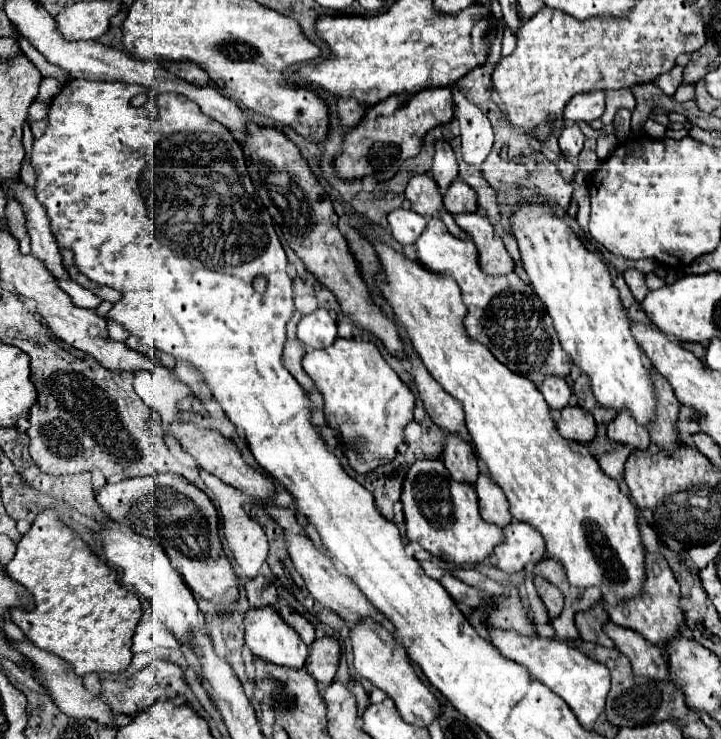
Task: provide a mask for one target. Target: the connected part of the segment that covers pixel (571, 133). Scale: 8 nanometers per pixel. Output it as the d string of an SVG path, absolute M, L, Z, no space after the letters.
M569 125L561 131L559 135L559 147L561 147L561 153L567 157L567 159L577 159L577 155L581 153L583 149L583 141L585 141L585 135L581 133L581 129L577 125Z

